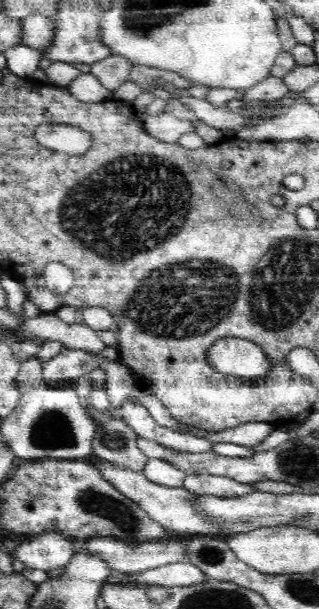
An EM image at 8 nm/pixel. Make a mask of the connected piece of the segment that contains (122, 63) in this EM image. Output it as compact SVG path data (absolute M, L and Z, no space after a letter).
M119 54L109 55L101 61L90 65L91 74L95 74L99 83L114 92L120 85L130 79L134 63Z

